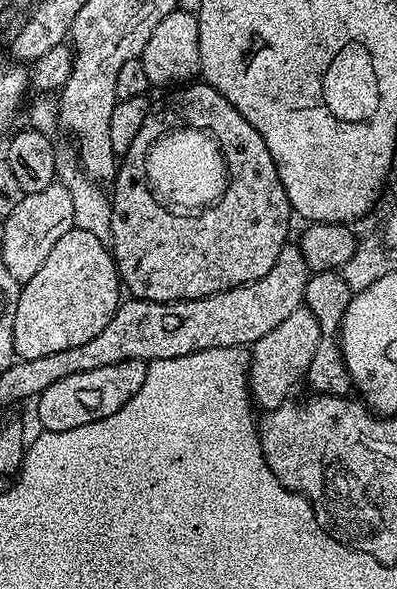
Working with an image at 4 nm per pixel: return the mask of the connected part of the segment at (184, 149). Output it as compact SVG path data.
M177 127L167 131L144 156L145 177L163 205L185 213L208 208L225 193L228 173L217 141L204 130Z

